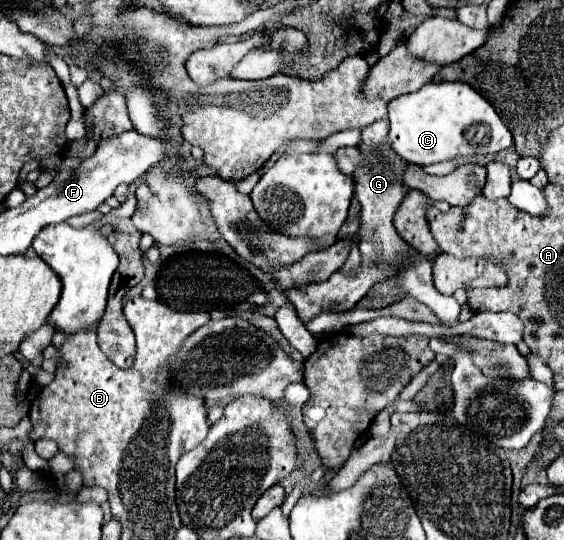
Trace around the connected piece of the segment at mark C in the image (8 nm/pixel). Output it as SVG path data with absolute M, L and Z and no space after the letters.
M425 83L419 91L401 95L389 103L389 121L387 143L403 161L421 167L465 155L499 153L513 145L511 131L491 103L465 83Z

